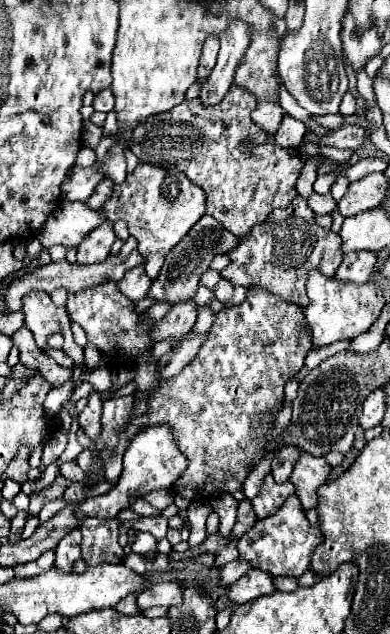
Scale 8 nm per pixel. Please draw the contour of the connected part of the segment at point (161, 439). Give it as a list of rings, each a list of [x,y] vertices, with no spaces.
[[[168,425],[158,427],[144,427],[128,445],[124,451],[124,471],[118,479],[118,483],[104,495],[88,497],[76,511],[78,519],[84,517],[116,517],[122,509],[128,507],[130,497],[148,495],[154,489],[170,489],[172,483],[184,473],[188,467],[188,457],[176,447],[174,437],[168,429]]]

